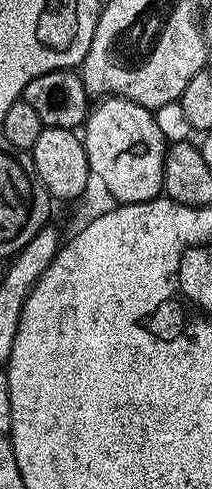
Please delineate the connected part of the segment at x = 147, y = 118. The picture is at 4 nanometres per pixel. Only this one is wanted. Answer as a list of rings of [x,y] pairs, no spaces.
[[[109,95],[101,99],[100,104],[91,109],[87,120],[84,121],[82,139],[88,171],[104,183],[104,188],[113,196],[113,201],[120,204],[137,204],[147,200],[155,200],[161,195],[164,186],[164,153],[166,151],[166,138],[158,126],[153,109],[144,108],[138,102],[128,100],[124,96]]]

